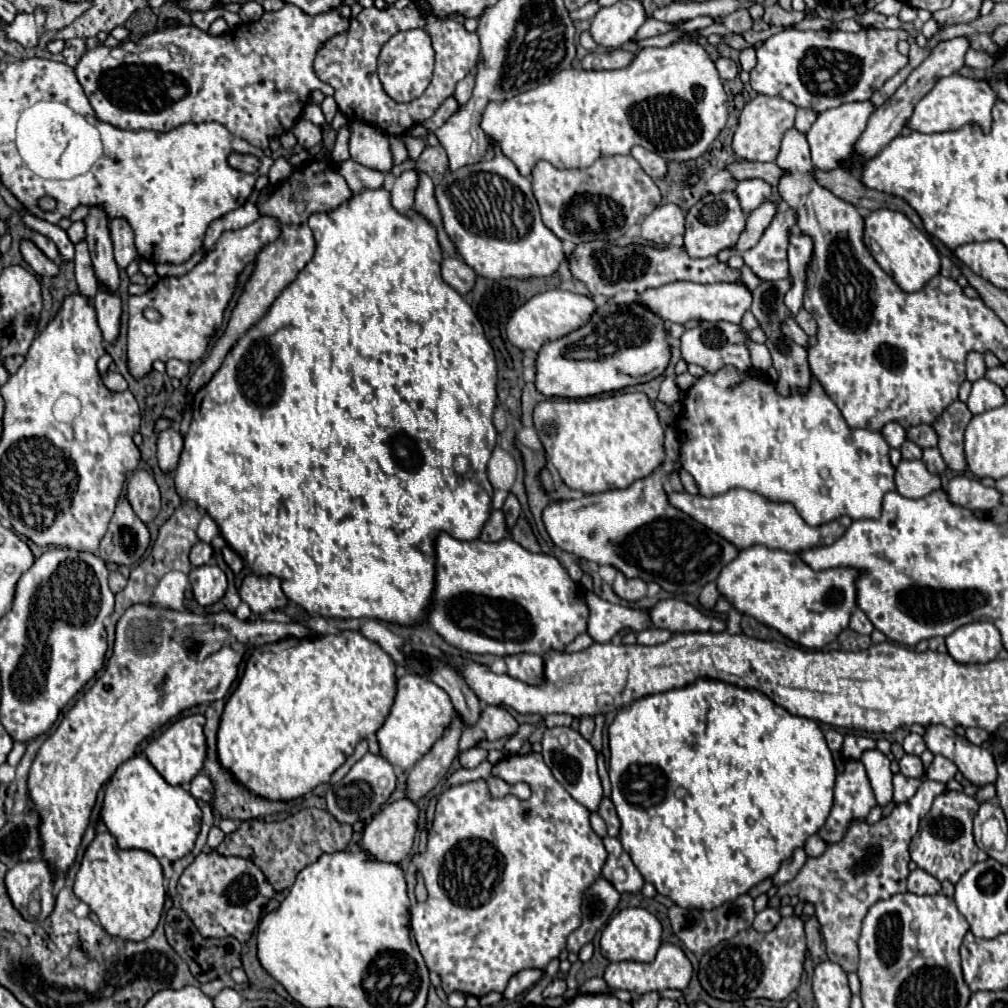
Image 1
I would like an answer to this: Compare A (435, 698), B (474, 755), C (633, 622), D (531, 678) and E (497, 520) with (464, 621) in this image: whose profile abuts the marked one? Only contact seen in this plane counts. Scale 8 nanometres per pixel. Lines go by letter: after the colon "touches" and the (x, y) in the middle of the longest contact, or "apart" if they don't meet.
A: apart
B: apart
C: touches (587, 610)
D: touches (525, 652)
E: touches (492, 541)

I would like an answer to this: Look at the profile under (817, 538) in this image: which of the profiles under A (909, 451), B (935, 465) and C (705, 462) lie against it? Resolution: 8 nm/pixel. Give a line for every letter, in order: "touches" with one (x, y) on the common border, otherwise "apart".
A: apart
B: apart
C: touches (777, 502)

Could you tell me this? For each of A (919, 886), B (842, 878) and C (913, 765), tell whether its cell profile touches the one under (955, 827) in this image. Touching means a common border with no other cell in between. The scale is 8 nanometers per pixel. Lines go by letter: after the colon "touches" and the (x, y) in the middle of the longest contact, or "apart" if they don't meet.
A: touches (930, 874)
B: touches (928, 812)
C: apart

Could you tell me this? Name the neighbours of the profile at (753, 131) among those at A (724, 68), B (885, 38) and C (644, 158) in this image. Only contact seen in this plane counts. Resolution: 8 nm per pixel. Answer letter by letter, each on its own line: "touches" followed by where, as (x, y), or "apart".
A: apart
B: touches (780, 97)
C: apart

